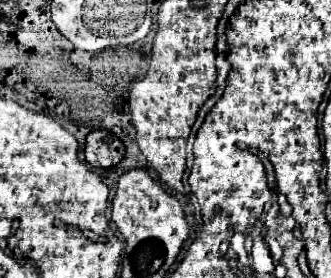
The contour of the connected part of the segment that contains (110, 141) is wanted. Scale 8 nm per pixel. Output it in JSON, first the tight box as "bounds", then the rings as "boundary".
{"bounds":[84,130,124,168],"boundary":[[[94,130],[86,136],[84,146],[86,162],[100,168],[116,166],[124,156],[124,144],[118,140],[116,134],[108,130]]]}

